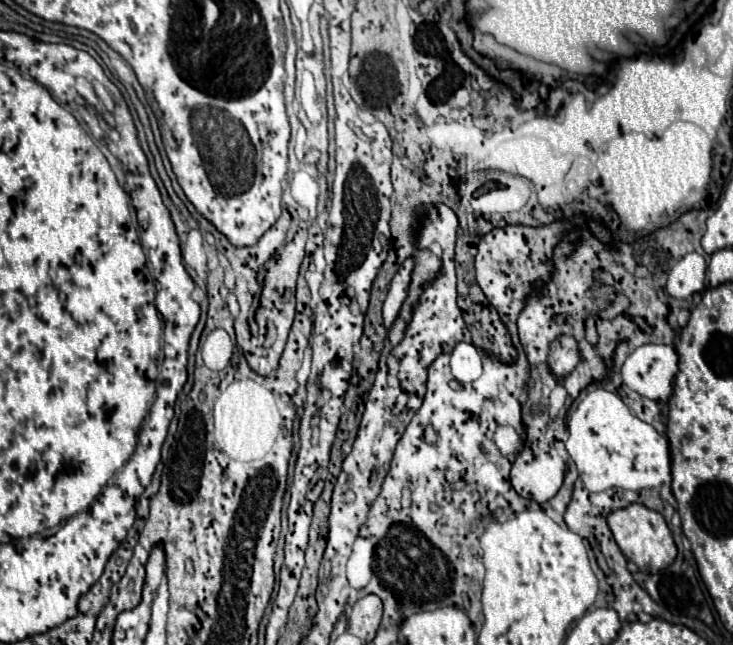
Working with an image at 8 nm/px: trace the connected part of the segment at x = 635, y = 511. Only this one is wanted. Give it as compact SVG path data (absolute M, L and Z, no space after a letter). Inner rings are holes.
M631 503L623 509L609 513L607 523L609 523L609 529L611 529L621 553L627 557L627 561L633 561L645 573L657 573L659 569L665 569L667 565L671 565L671 561L677 555L677 547L673 543L671 531L665 523L663 515L645 507L643 503Z

